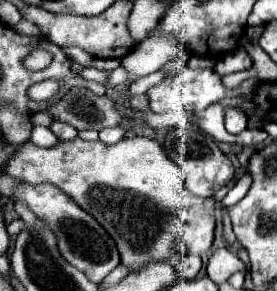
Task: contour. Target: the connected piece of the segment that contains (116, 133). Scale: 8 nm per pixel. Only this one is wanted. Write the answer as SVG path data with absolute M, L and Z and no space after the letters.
M114 126L114 128L102 128L102 130L100 130L100 140L102 140L104 144L108 144L108 146L120 142L122 136L124 136L124 130L122 130L120 126Z

